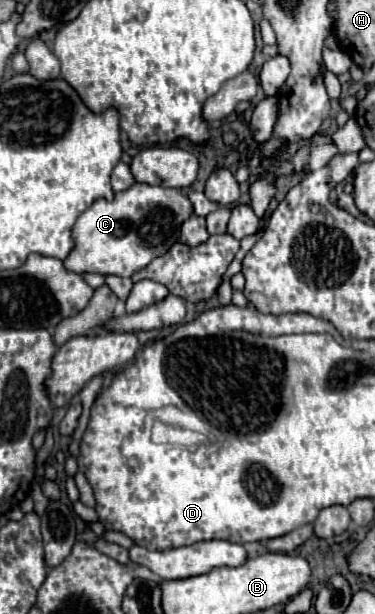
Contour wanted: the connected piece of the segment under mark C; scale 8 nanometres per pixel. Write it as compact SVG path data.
M135 182L131 188L117 192L111 202L97 200L77 218L73 226L75 248L65 258L65 268L77 274L97 272L103 276L133 276L179 240L181 224L191 214L193 204L179 188Z

